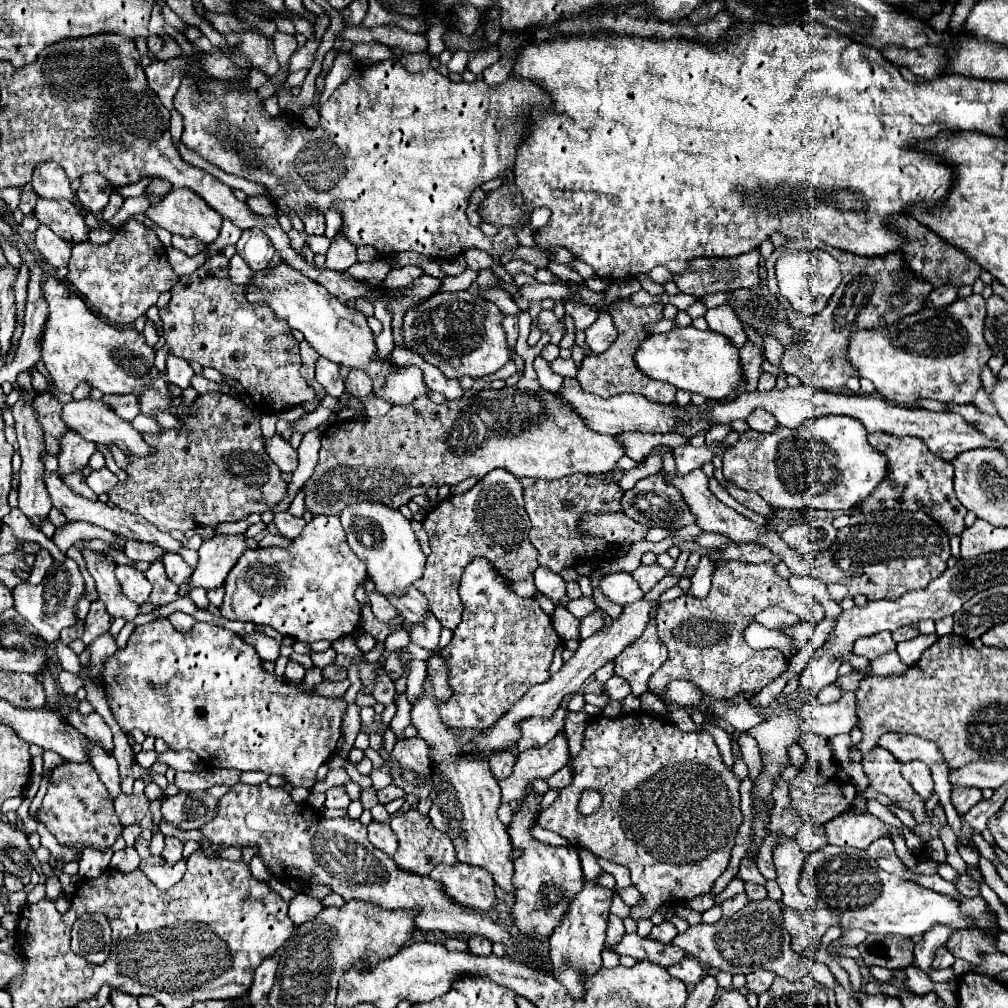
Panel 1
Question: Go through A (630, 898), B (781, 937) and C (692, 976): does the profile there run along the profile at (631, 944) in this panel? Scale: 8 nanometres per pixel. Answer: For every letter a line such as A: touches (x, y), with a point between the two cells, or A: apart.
A: apart
B: touches (679, 947)
C: touches (675, 962)

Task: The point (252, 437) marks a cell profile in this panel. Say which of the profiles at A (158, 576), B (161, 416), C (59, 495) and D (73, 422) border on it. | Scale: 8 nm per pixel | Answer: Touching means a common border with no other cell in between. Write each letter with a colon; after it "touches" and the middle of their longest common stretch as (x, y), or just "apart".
A: apart
B: touches (176, 425)
C: touches (143, 517)
D: touches (145, 443)

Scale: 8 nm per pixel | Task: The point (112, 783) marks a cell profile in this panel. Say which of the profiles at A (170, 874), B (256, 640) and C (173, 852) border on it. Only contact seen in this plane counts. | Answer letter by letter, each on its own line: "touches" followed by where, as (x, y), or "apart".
A: apart
B: apart
C: apart

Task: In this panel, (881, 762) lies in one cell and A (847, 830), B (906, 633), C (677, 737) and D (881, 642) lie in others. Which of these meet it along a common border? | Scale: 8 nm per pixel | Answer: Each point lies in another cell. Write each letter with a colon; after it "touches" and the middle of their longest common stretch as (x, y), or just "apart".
A: apart
B: apart
C: apart
D: apart

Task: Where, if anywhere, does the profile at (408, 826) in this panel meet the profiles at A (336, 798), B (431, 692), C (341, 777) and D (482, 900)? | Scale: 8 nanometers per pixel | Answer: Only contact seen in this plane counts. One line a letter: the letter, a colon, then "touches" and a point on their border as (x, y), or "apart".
A: apart
B: touches (444, 834)
C: apart
D: touches (442, 863)

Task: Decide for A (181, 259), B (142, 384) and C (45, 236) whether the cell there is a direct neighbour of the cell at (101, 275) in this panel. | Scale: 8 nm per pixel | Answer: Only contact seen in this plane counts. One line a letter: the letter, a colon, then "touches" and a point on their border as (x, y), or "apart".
A: touches (169, 263)
B: touches (81, 297)
C: touches (70, 255)

